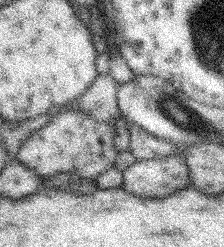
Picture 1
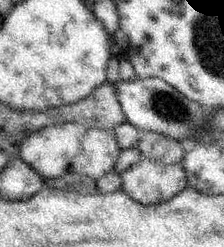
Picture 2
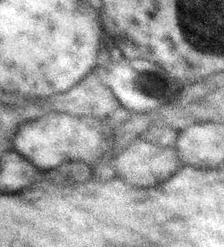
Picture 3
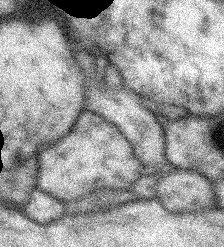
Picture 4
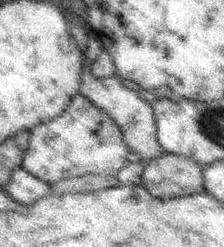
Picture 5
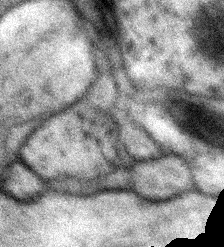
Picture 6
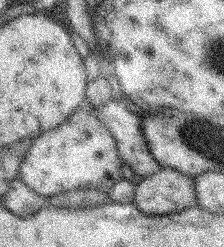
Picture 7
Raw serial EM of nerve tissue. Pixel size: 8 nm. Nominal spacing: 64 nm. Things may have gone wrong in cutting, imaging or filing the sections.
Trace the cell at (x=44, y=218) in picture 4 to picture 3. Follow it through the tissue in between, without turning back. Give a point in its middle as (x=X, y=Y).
(x=11, y=174)

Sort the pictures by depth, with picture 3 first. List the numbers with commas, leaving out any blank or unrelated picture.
3, 2, 1, 6, 7, 5, 4

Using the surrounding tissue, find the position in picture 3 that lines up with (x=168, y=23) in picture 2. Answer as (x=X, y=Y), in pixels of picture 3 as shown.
(x=153, y=4)

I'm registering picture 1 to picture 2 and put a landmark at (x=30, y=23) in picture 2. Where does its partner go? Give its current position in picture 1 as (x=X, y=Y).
(x=18, y=22)

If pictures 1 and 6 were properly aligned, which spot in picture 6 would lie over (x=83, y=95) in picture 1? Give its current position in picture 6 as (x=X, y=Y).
(x=83, y=97)

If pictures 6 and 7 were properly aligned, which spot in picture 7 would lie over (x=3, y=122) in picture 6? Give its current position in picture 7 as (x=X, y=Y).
(x=1, y=137)

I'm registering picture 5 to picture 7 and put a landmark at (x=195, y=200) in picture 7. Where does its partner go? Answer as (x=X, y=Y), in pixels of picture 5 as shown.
(x=198, y=185)

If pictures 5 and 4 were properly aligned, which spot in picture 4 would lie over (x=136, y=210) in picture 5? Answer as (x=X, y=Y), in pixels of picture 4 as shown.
(x=151, y=224)

